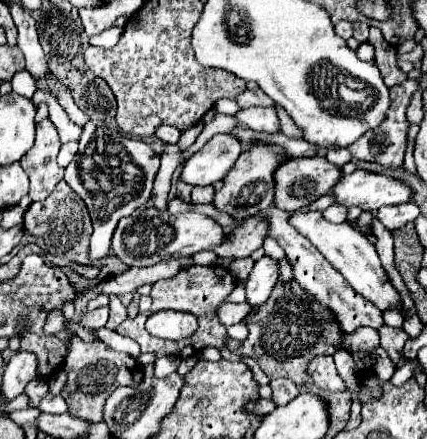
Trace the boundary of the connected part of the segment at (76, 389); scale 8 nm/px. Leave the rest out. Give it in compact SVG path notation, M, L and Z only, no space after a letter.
M71 335L71 349L67 353L67 385L63 387L61 395L69 405L69 413L81 419L89 419L93 423L101 421L103 417L103 405L107 401L107 397L117 389L117 387L137 387L143 381L141 375L141 365L137 359L133 359L127 353L119 353L109 349L107 345L103 345L103 355L101 355L101 341L83 341L77 335Z

